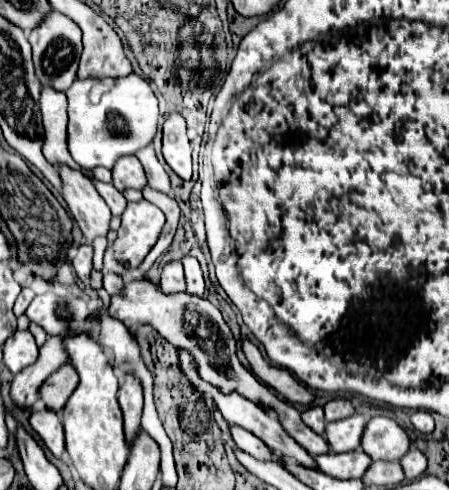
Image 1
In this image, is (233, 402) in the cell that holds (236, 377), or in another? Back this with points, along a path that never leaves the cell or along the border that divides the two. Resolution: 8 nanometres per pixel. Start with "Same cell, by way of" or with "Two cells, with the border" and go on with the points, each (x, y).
Two cells, with the border (189, 351), (190, 355), (194, 356), (201, 378), (206, 383), (217, 386), (224, 393), (237, 391), (247, 400), (252, 400), (260, 406)

